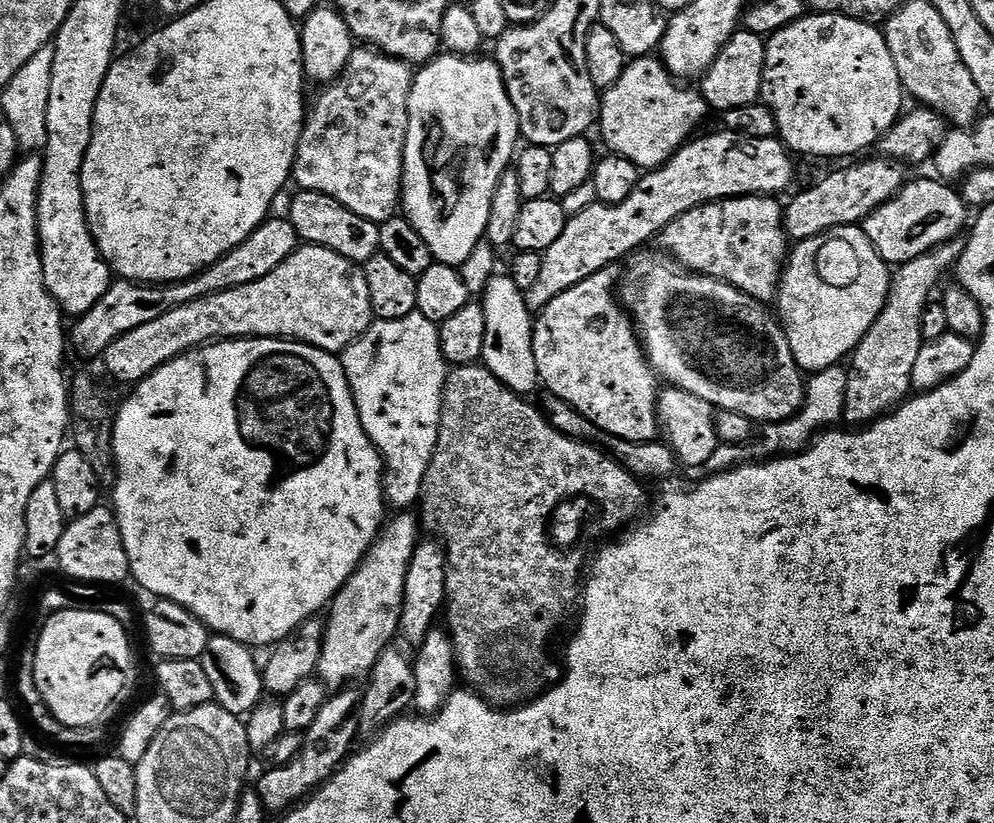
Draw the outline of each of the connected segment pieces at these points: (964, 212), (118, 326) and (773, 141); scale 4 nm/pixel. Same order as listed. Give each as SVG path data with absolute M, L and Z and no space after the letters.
M931 179L905 183L891 200L875 208L862 222L866 238L890 266L910 262L947 240L957 239L969 223L970 209L959 191L943 179Z
M269 218L252 231L246 242L230 250L218 262L192 276L189 280L179 280L173 284L140 284L136 280L113 279L106 294L94 302L94 306L84 316L75 321L70 328L70 348L84 360L103 357L110 342L118 342L122 334L130 334L137 326L146 322L154 322L154 318L162 318L162 314L174 310L178 306L186 306L186 302L194 302L198 298L206 298L210 294L218 294L222 290L230 290L234 286L246 286L246 282L258 282L258 278L266 278L270 270L275 270L294 254L298 247L298 237L294 226L286 218Z
M740 130L727 131L697 135L683 144L661 168L645 171L630 198L623 202L597 202L570 216L562 238L557 238L554 246L542 253L542 271L534 286L524 293L528 309L538 314L558 294L579 289L594 274L619 265L632 253L641 251L647 240L655 241L660 231L684 212L735 196L775 197L780 194L776 192L784 192L791 186L796 164L783 140L775 135L749 136Z

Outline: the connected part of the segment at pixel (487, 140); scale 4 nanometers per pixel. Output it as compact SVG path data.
M440 54L428 61L415 73L410 90L408 103L408 133L404 143L404 182L402 185L402 212L403 215L422 234L426 246L430 246L433 261L437 264L461 266L474 252L480 240L485 239L486 222L490 218L490 202L494 198L494 190L498 186L500 176L513 163L521 143L520 123L516 117L514 106L508 97L508 88L504 85L504 75L496 65L495 59L480 60L471 56L457 56L455 54Z

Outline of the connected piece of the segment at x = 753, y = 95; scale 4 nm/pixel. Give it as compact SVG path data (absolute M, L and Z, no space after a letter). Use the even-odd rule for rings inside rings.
M737 30L726 42L726 46L720 48L718 58L707 70L698 84L698 91L708 103L709 109L716 108L724 114L731 114L739 108L749 108L761 99L764 91L764 67L766 66L766 50L768 45L765 37Z

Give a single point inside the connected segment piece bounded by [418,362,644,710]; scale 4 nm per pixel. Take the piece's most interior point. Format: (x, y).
(500, 469)

